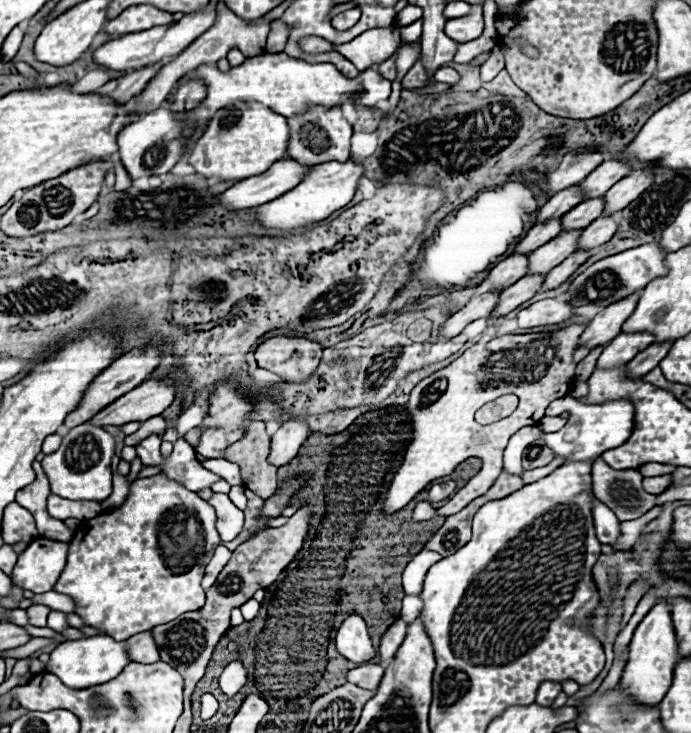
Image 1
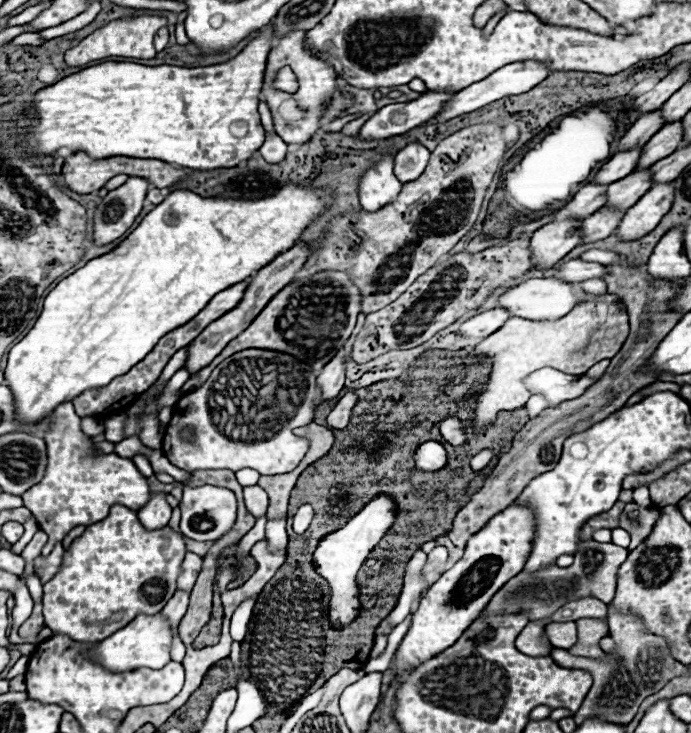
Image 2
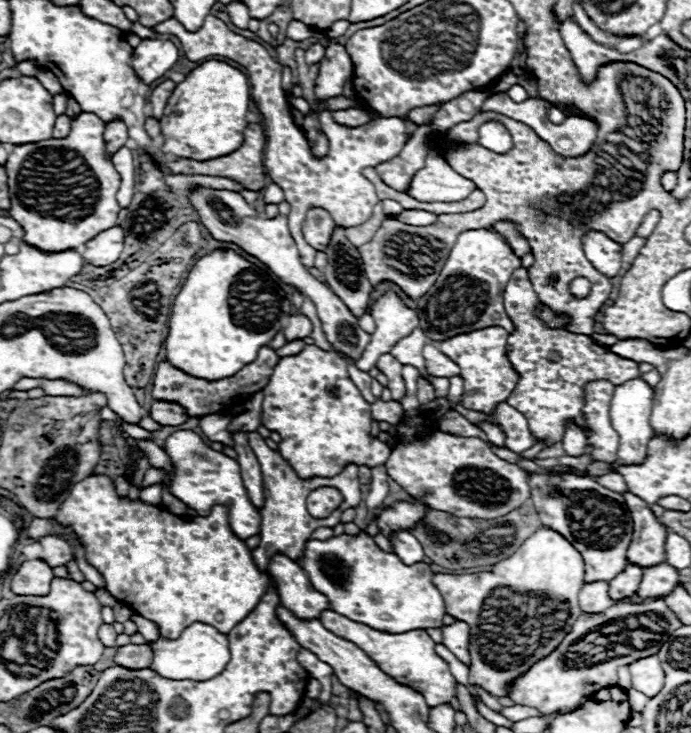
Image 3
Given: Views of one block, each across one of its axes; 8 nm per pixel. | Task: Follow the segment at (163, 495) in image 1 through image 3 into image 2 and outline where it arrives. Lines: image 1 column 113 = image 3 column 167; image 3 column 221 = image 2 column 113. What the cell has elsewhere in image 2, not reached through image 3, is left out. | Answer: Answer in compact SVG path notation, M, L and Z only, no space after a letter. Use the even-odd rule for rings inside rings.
M114 504L108 518L96 522L78 536L68 550L64 550L58 572L43 585L43 617L45 626L56 634L70 636L76 642L98 642L110 636L114 630L126 626L138 614L158 614L170 596L178 590L176 580L182 572L182 560L186 556L184 536L170 526L160 530L146 530L136 510L122 504Z

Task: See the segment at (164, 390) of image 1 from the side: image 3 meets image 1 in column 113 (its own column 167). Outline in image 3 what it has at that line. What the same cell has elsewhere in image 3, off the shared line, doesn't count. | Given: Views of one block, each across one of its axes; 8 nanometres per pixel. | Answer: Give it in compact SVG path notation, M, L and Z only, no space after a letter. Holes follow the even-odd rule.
M152 402L150 406L150 418L160 424L160 426L178 426L188 420L184 410L178 404L168 404L168 402Z

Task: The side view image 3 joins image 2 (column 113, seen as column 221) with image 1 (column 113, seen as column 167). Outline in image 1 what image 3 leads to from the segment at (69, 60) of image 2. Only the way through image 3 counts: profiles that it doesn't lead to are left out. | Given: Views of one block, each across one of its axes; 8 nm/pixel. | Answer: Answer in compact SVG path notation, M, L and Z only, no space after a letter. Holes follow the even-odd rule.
M130 6L126 8L118 18L110 20L106 30L108 34L130 34L130 32L142 32L142 30L148 30L152 26L160 26L160 24L170 24L174 22L172 14L168 12L162 12L154 6Z

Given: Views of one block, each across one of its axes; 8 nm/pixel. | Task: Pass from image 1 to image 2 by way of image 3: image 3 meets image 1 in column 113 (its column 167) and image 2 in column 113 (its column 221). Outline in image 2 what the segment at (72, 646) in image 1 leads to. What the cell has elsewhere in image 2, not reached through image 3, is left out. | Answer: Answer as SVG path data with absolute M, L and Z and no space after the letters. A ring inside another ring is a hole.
M136 616L128 626L116 630L108 638L100 640L96 646L86 650L86 656L110 672L132 672L132 668L152 668L160 670L170 662L170 646L172 646L172 632L170 624L160 616Z

